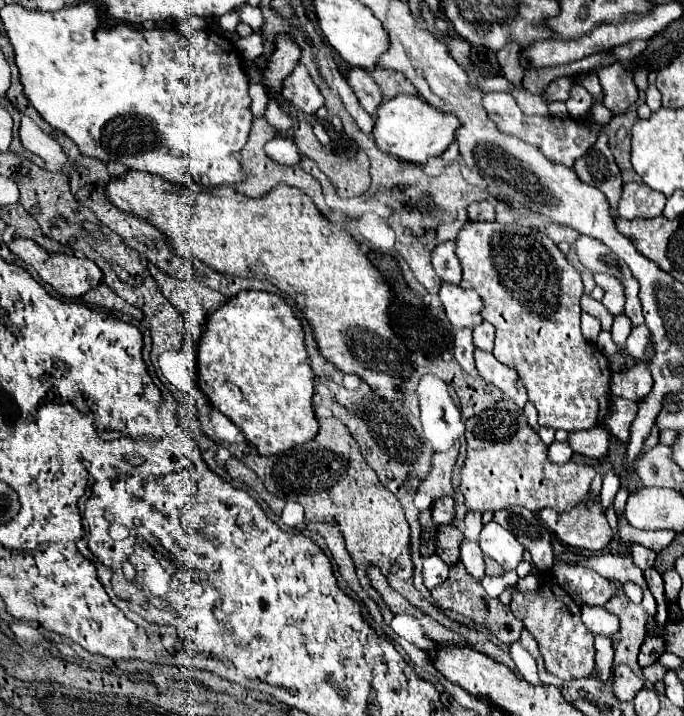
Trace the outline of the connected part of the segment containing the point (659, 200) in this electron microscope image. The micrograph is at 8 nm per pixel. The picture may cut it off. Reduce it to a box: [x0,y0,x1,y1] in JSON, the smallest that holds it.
[616,183,666,219]

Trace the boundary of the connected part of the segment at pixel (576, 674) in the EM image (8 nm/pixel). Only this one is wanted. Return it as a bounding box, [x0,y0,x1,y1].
[508,575,596,681]

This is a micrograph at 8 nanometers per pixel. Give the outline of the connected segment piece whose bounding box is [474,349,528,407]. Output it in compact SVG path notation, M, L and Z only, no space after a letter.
M474 351L474 359L476 359L476 369L480 373L480 377L488 383L492 383L494 387L498 387L504 395L508 395L518 407L524 407L528 397L526 397L526 389L522 387L522 383L518 381L518 373L506 365L502 365L500 361L496 361L496 357L488 351Z

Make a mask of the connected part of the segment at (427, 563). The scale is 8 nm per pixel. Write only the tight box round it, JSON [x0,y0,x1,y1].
[422,555,448,589]

